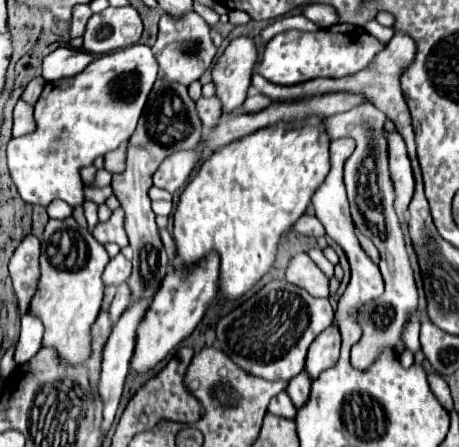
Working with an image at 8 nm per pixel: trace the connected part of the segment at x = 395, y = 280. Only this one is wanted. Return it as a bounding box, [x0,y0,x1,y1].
[325,103,417,369]

